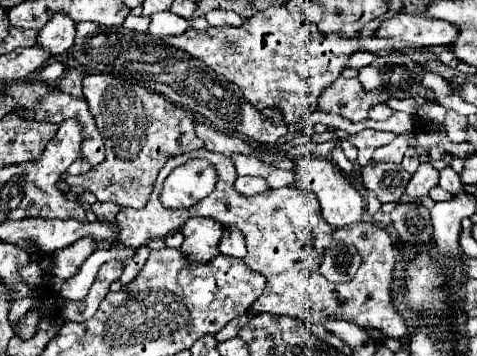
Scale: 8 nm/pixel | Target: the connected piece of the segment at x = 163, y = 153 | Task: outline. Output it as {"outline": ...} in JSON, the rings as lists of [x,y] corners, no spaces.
{"outline":[[[109,73],[87,75],[83,79],[83,95],[105,139],[107,159],[91,167],[89,173],[77,177],[69,175],[65,181],[67,185],[81,185],[99,201],[113,201],[133,209],[145,207],[153,183],[167,159],[203,147],[203,141],[195,135],[193,113],[137,83],[123,81]]]}

